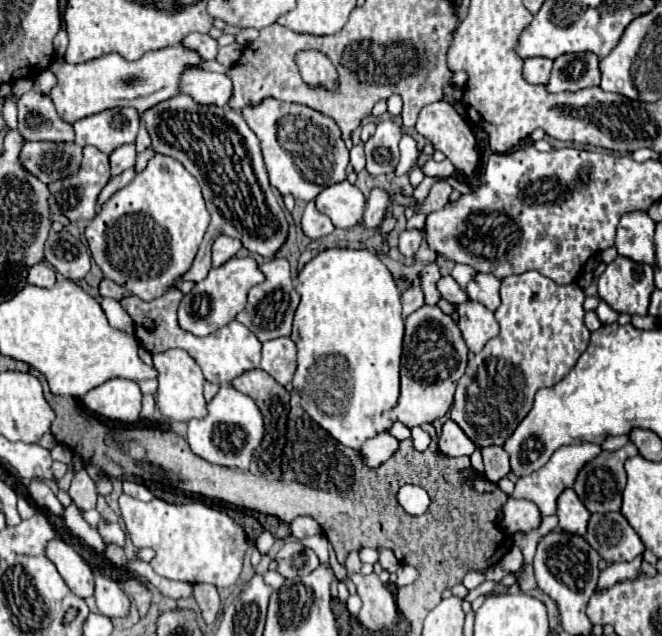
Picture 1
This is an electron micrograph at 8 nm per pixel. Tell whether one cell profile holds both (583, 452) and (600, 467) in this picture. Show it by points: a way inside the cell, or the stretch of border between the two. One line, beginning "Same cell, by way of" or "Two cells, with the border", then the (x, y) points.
Two cells, with the border (572, 488), (574, 486), (578, 473), (582, 470), (582, 467), (590, 463), (590, 461), (593, 461), (603, 451)

